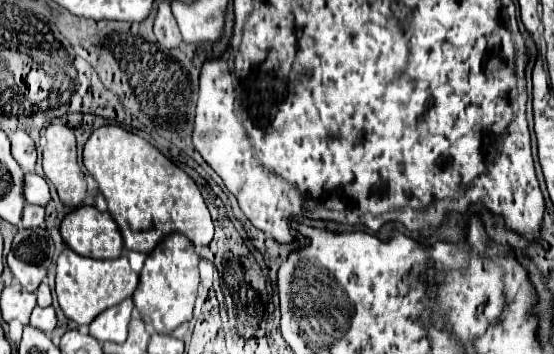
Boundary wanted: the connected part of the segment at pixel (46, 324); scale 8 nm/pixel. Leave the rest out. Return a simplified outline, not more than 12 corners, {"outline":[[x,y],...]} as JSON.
{"outline":[[35,307],[31,325],[49,335],[57,325],[53,307]]}

